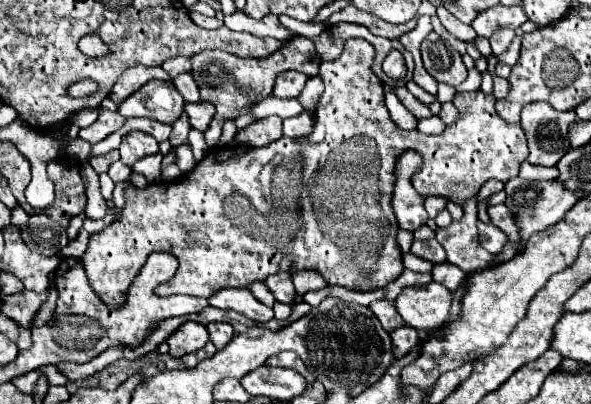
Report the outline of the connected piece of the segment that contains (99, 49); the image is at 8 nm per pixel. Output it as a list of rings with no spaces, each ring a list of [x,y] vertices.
[[[89,35],[89,37],[83,37],[79,41],[79,49],[85,53],[85,55],[91,55],[91,57],[99,57],[99,55],[105,55],[109,53],[109,49],[103,45],[103,41],[95,35]]]

